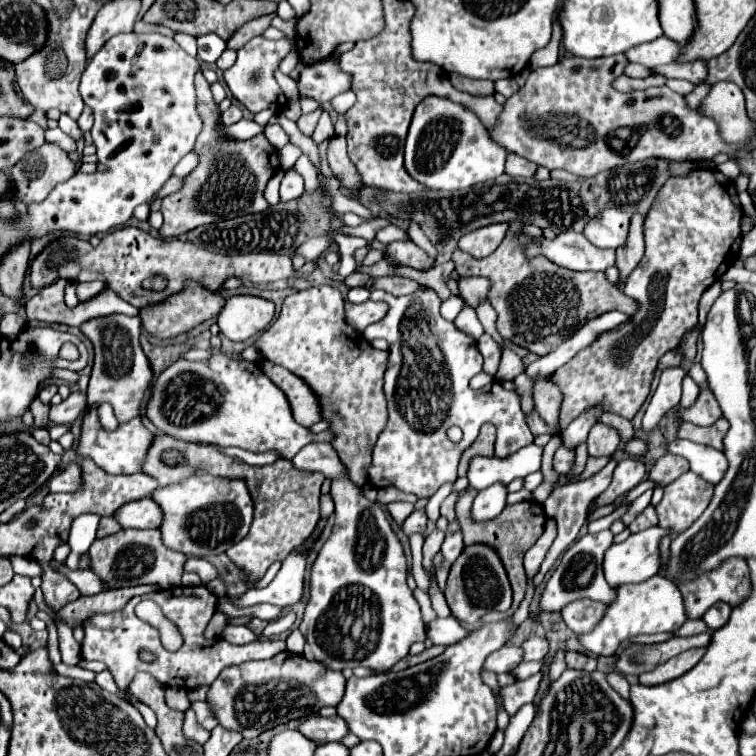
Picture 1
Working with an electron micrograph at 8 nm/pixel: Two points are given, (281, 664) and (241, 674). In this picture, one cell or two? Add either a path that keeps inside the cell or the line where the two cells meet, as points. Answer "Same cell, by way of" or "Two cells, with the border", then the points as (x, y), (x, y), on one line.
Same cell, by way of (261, 674)

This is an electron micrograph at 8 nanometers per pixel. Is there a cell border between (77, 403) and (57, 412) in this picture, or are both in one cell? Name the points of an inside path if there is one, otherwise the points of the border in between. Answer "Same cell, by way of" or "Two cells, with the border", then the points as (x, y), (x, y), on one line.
Same cell, by way of (69, 415)

